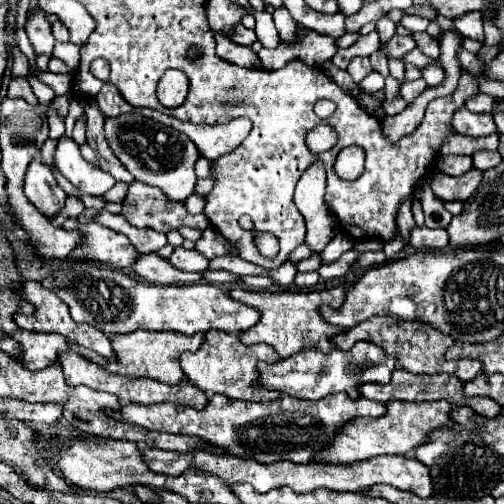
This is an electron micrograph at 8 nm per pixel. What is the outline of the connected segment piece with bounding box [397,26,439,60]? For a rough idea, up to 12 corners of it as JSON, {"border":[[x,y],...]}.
{"border":[[397,26],[397,34],[411,36],[425,56],[437,60],[439,44],[427,32],[409,32]]}

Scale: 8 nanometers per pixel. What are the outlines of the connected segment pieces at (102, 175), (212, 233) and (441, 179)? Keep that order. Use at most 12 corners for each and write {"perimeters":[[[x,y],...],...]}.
{"perimeters":[[[69,136],[59,138],[57,170],[83,194],[103,196],[109,172],[81,158]],[[207,228],[195,248],[209,260],[233,254],[217,230]],[[469,170],[457,178],[437,174],[431,190],[443,202],[465,202],[483,174]]]}

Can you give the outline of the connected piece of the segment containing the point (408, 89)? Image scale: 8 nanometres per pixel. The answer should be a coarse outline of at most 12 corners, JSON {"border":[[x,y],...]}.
{"border":[[423,78],[401,84],[401,96],[411,104],[427,84]]}

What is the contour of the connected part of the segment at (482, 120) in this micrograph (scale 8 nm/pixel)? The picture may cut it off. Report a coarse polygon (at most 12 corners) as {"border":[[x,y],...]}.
{"border":[[465,106],[453,112],[453,128],[465,136],[497,132],[489,114]]}

